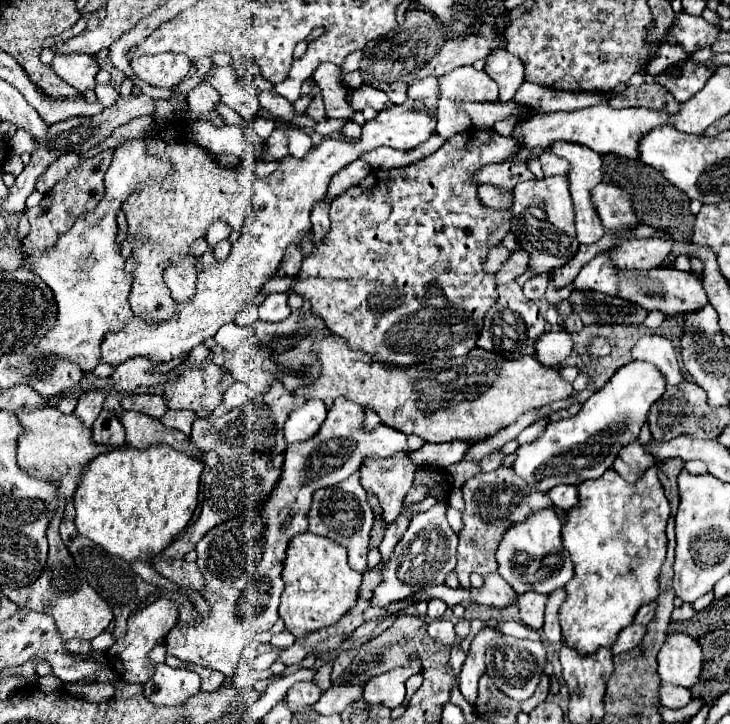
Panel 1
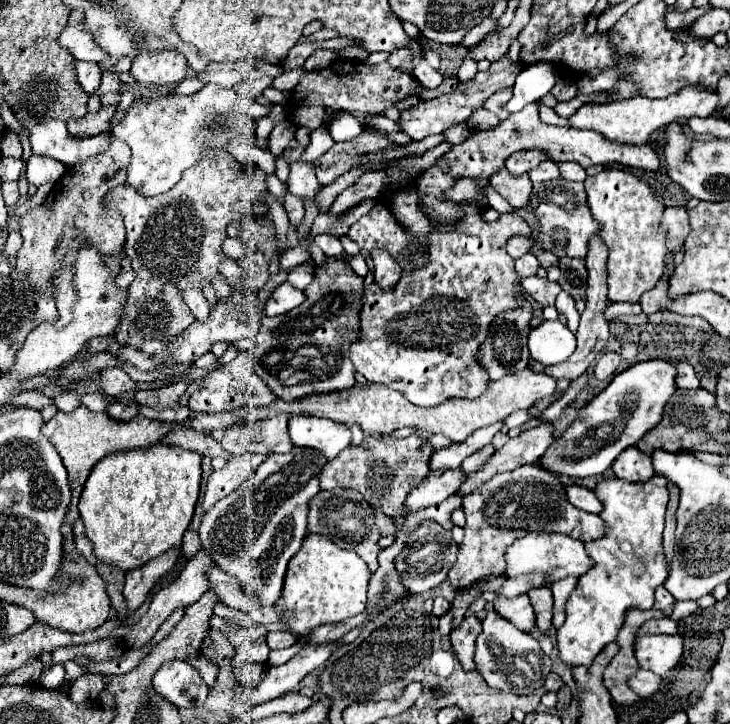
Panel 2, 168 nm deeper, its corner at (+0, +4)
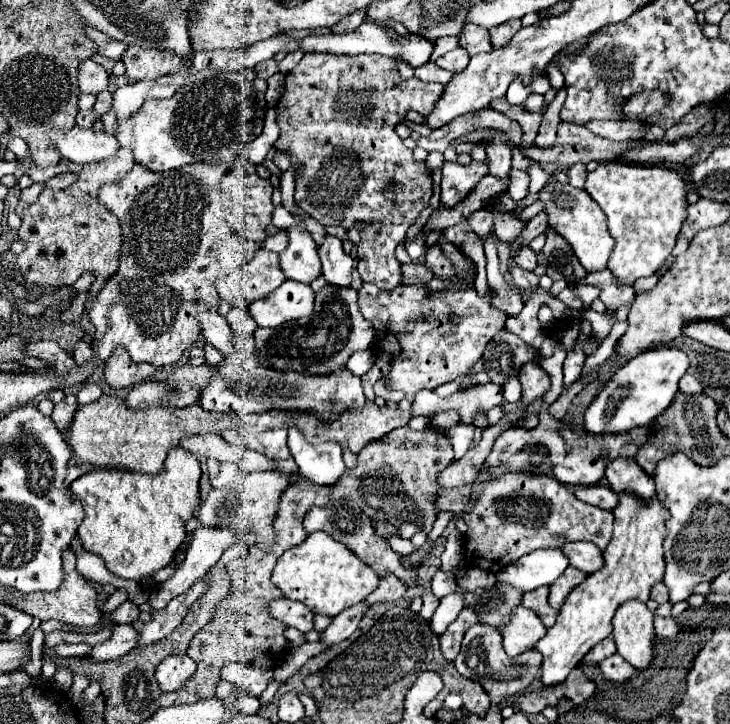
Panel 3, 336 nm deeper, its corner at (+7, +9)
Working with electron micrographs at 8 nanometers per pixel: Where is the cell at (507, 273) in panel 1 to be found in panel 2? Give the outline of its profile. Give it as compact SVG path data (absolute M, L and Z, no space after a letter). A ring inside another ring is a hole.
M525 254L515 260L515 272L519 274L519 278L535 276L537 270L539 270L539 260L535 258L535 254Z

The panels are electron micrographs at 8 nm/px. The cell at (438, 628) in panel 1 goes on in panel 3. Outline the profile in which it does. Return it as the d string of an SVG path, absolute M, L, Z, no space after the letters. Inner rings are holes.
M456 591L456 593L450 593L446 595L444 599L440 599L440 605L438 609L434 611L434 617L430 621L430 627L440 635L446 631L446 627L456 619L456 615L462 611L464 607L464 597Z

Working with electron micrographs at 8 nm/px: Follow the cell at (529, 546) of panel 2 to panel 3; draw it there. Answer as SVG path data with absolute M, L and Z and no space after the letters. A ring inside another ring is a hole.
M566 541L560 545L570 565L578 567L582 573L592 573L602 567L602 551L588 541Z

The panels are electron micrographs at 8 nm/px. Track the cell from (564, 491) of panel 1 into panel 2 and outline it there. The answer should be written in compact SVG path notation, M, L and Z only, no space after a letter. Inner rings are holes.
M571 484L565 488L567 490L567 498L569 502L575 506L575 508L581 508L585 512L601 512L603 510L603 504L601 500L595 496L593 490L587 490L583 486L577 486L577 484Z

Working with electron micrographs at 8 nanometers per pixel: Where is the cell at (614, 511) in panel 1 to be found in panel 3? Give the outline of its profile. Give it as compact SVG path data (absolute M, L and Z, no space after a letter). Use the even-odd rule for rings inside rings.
M618 491L618 507L614 513L614 533L608 547L602 551L604 567L588 575L578 587L570 591L560 613L556 617L554 627L536 643L536 649L544 655L542 659L542 683L556 685L562 683L570 669L576 667L582 657L604 637L612 633L612 617L616 609L626 601L648 601L650 589L654 583L662 581L664 575L664 519L668 519L668 511L658 495L650 499L638 499L628 491Z

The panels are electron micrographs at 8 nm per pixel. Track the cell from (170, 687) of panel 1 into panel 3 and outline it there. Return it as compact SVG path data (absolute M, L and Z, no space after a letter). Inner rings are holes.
M170 655L156 667L156 681L164 693L178 691L194 675L196 663L188 655Z

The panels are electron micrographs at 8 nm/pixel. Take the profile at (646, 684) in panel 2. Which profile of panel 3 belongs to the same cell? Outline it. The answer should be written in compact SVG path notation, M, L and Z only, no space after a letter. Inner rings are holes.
M618 653L610 655L600 663L600 669L608 681L614 683L626 683L636 675L636 667L632 667L626 659L622 659Z

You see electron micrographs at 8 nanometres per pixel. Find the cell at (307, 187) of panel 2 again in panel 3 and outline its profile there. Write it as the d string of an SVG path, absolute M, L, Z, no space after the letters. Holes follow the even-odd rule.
M294 215L296 223L288 229L288 247L286 251L280 253L280 269L288 279L296 279L302 283L312 283L318 275L320 275L320 257L316 255L316 243L312 239L312 235L306 229L304 217L302 215Z

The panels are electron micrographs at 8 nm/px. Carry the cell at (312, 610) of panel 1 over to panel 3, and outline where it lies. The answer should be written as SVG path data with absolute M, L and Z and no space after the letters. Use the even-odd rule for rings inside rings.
M324 531L310 533L300 545L290 547L278 559L272 571L272 583L284 593L286 599L306 603L314 615L338 615L340 611L358 605L378 587L378 573Z

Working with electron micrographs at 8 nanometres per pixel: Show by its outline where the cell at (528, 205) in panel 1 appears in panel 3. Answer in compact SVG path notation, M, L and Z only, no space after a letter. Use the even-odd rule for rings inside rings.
M548 183L538 193L538 199L544 203L544 211L548 213L550 229L556 231L560 237L564 237L572 245L582 267L586 271L606 269L606 263L608 263L614 243L612 243L612 235L608 233L606 215L604 215L604 211L600 211L598 203L594 203L594 199L584 189L572 189L572 185L568 185L568 183L566 185L564 183Z

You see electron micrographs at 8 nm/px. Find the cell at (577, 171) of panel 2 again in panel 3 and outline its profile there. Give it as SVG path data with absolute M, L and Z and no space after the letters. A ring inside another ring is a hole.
M576 163L572 167L568 167L566 171L568 175L568 181L572 187L578 187L578 189L584 189L584 175L586 175L586 167L582 163Z

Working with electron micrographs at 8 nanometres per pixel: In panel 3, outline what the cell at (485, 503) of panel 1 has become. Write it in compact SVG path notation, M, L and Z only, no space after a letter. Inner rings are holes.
M510 471L486 481L472 509L462 513L462 519L468 527L464 533L466 565L496 573L522 555L536 549L554 549L564 541L590 541L602 549L612 537L614 515L606 509L580 503L580 499L554 477Z

